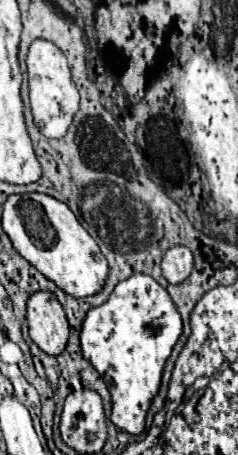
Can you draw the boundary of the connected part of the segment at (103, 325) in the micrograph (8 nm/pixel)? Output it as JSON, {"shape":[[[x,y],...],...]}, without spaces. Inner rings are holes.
{"shape":[[[134,274],[128,280],[120,282],[102,306],[96,306],[86,314],[82,332],[80,332],[82,354],[86,360],[92,362],[92,366],[100,372],[100,376],[110,388],[112,422],[118,430],[128,432],[132,436],[140,436],[146,430],[146,414],[150,410],[154,396],[160,390],[164,366],[180,334],[182,334],[182,318],[178,308],[174,306],[166,288],[162,288],[152,276],[146,276],[146,274]]]}

